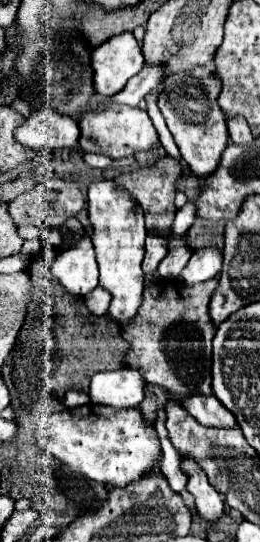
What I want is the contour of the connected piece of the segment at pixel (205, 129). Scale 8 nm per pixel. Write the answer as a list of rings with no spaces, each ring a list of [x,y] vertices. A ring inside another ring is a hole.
[[[195,67],[193,71],[179,71],[165,77],[163,91],[157,101],[165,123],[179,147],[181,159],[187,161],[187,165],[197,177],[207,177],[211,171],[215,171],[215,165],[219,165],[219,157],[229,141],[225,115],[217,103],[219,91],[219,77],[215,77],[215,73],[209,73],[203,67]]]

